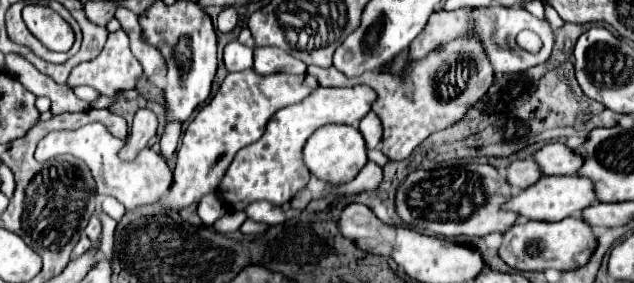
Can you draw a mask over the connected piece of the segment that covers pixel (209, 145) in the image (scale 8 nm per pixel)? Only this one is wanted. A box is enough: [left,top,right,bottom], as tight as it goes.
[162,69,320,213]

